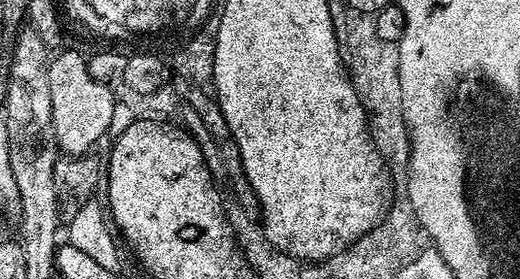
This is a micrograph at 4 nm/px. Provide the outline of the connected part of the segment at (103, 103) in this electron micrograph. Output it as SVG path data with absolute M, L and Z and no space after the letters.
M68 49L57 52L48 62L51 106L53 107L52 131L59 152L64 155L83 155L104 137L104 132L112 125L116 113L113 90L98 83L90 75L85 54Z

